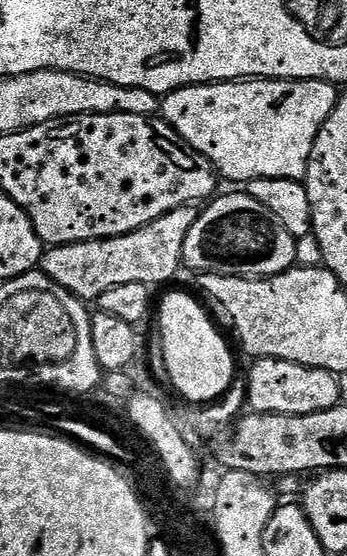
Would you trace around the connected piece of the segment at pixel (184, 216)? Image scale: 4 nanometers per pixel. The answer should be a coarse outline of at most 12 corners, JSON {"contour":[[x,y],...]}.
{"contour":[[200,209],[130,234],[48,247],[39,269],[82,300],[158,288]]}

